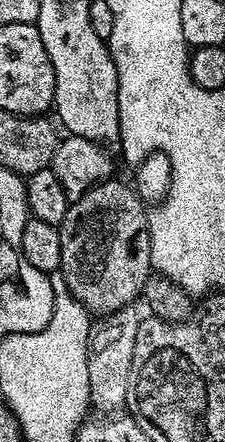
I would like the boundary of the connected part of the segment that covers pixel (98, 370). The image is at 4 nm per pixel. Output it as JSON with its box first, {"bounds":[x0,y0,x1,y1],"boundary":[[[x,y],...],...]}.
{"bounds":[87,304,142,415],"boundary":[[[132,304],[114,313],[98,316],[90,327],[87,355],[87,374],[90,379],[89,404],[94,410],[105,415],[120,410],[127,399],[127,387],[133,374],[131,359],[135,355],[135,331],[142,318],[142,314],[137,313],[137,308],[136,304]]]}

